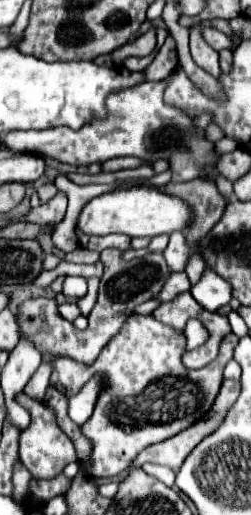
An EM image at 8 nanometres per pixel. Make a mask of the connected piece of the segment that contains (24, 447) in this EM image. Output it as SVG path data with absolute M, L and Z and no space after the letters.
M18 393L16 395L16 401L30 411L32 415L32 423L28 425L26 431L20 433L20 457L22 457L22 463L28 467L28 471L38 477L38 479L54 479L56 475L62 473L62 469L76 461L76 449L72 447L72 441L70 437L60 429L58 421L56 421L56 415L54 411L44 403L44 401L38 401L38 399L32 399L28 397L26 393Z

